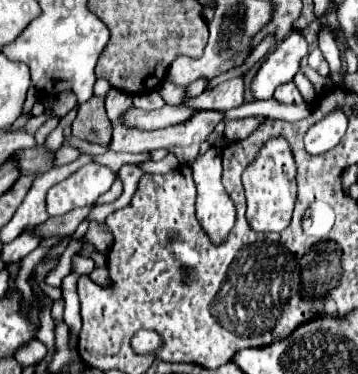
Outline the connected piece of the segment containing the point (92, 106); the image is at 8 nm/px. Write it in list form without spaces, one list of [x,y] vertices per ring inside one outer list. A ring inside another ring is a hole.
[[[91,97],[89,101],[81,103],[71,129],[75,137],[107,147],[111,141],[111,123],[105,113],[103,97]]]

